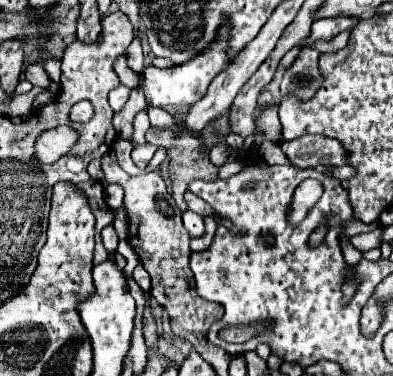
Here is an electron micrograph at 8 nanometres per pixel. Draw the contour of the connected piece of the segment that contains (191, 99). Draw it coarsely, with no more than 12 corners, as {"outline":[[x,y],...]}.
{"outline":[[228,28],[194,60],[146,66],[140,88],[150,106],[192,106],[226,70]]}

